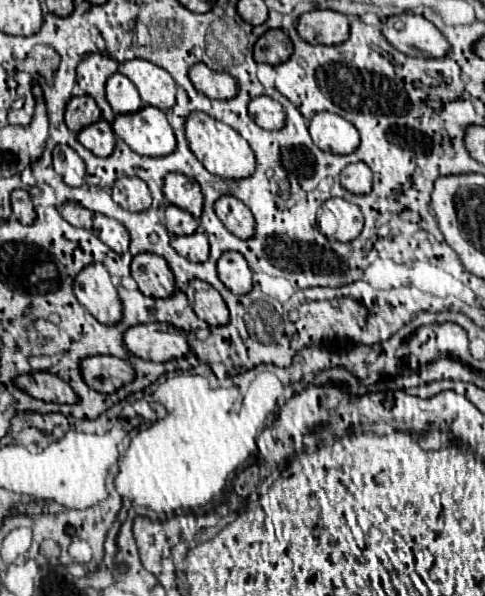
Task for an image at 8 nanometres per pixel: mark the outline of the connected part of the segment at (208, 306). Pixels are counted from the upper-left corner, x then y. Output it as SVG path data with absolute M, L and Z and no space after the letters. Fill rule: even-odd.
M193 280L187 290L189 304L195 314L205 320L209 326L223 326L229 322L229 310L221 294L207 282Z

